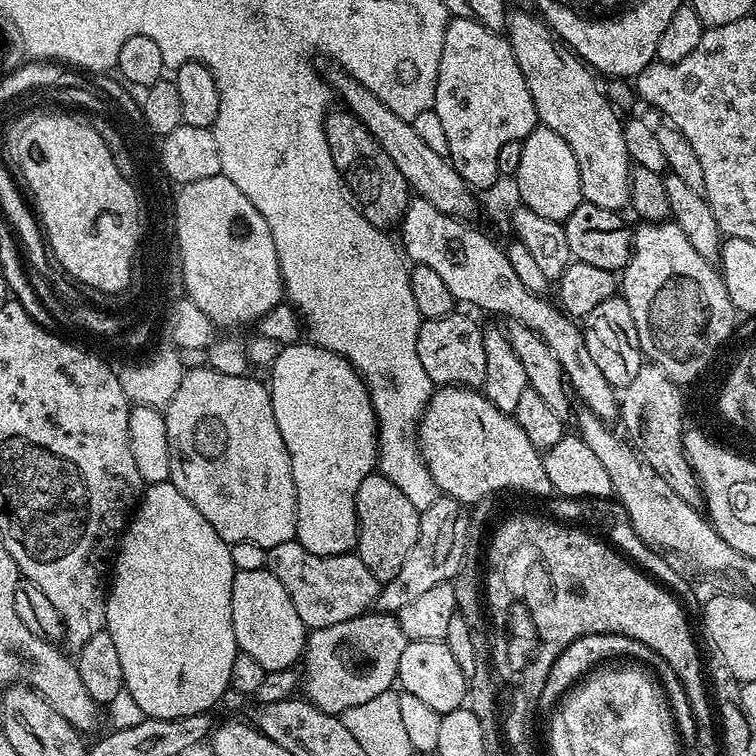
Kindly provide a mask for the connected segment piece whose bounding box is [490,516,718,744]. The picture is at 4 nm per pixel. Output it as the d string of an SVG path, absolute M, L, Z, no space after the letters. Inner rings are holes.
M512 516L502 521L500 529L493 531L490 538L496 541L496 552L504 552L504 556L500 556L500 560L504 560L502 567L522 574L528 588L523 602L532 604L542 638L548 640L548 652L552 652L552 648L565 648L575 639L595 632L626 635L645 644L666 658L684 683L697 722L699 744L712 744L718 738L718 724L714 719L714 704L708 701L708 688L700 673L700 652L684 613L685 605L601 537L547 519Z

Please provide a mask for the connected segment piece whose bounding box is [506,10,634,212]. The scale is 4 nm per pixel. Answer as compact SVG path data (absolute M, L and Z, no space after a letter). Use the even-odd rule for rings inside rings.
M528 10L513 11L506 28L506 39L514 50L518 70L522 70L522 78L526 78L526 90L530 90L530 98L534 98L537 121L543 127L554 130L554 134L558 134L558 138L562 138L562 142L566 142L566 146L574 150L580 175L580 195L587 203L602 206L602 210L611 212L627 209L632 202L630 178L634 165L626 148L621 117L616 117L617 109L608 99L605 89L596 85L597 77L593 69L589 68L575 52L565 47L539 15L531 16L532 14Z

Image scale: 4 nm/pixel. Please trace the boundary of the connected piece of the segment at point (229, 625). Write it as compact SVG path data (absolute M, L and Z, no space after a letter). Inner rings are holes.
M170 482L149 484L143 489L142 499L137 503L130 519L125 527L124 534L120 538L118 551L114 556L114 567L110 572L110 587L108 589L108 605L106 606L106 630L114 638L114 647L118 650L118 659L122 661L122 678L124 679L124 692L138 707L145 717L154 720L173 720L174 718L186 718L199 712L207 712L215 709L215 704L224 696L224 691L229 691L231 671L238 649L234 638L234 622L232 621L232 579L237 571L232 561L232 549L194 510L186 497Z

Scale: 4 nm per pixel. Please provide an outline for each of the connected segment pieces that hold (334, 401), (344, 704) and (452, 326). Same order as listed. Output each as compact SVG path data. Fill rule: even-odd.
M311 342L283 345L278 358L272 363L270 375L272 375L270 391L274 406L274 422L278 422L282 442L286 442L286 450L290 454L292 477L296 487L296 539L300 541L302 546L306 546L306 550L310 550L310 554L342 556L351 553L356 546L356 495L358 494L358 486L362 486L362 478L366 478L373 472L378 464L378 429L368 387L364 385L364 379L356 373L356 367L349 360Z
M379 610L350 618L350 622L338 622L338 626L311 629L302 657L303 695L320 711L343 714L383 692L393 691L398 662L402 662L402 650L406 650L408 642L399 619Z
M453 314L424 320L418 330L418 358L433 385L483 389L486 378L484 333L481 325L476 325L468 316Z

